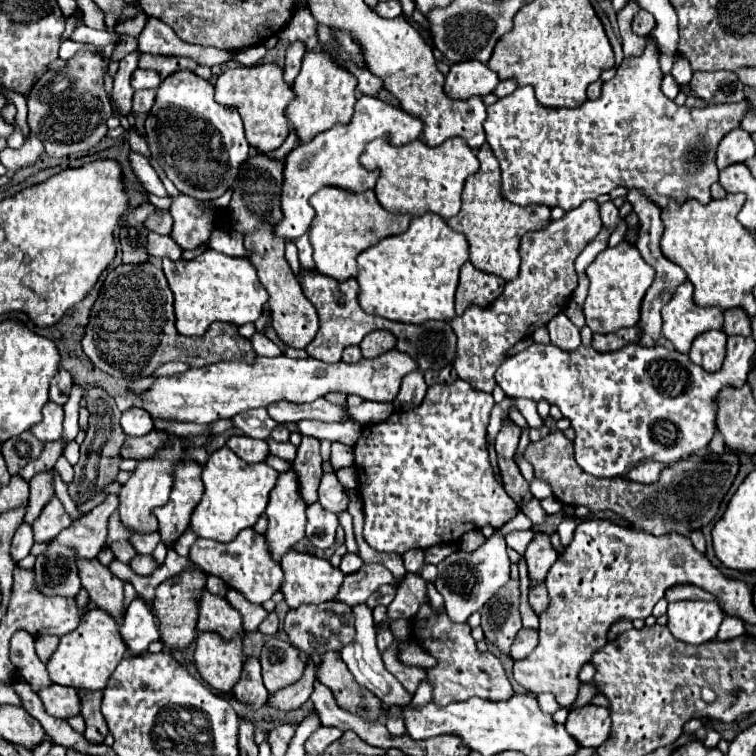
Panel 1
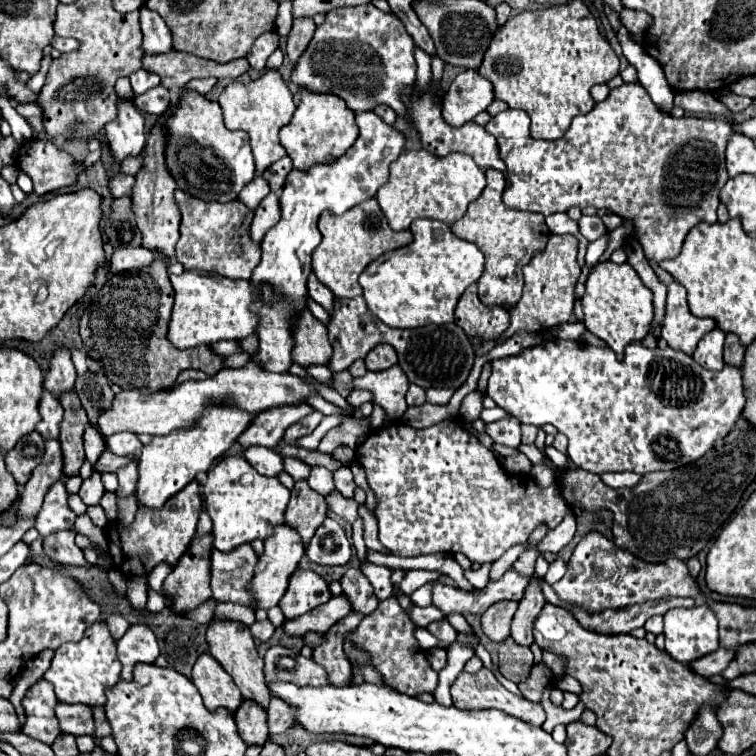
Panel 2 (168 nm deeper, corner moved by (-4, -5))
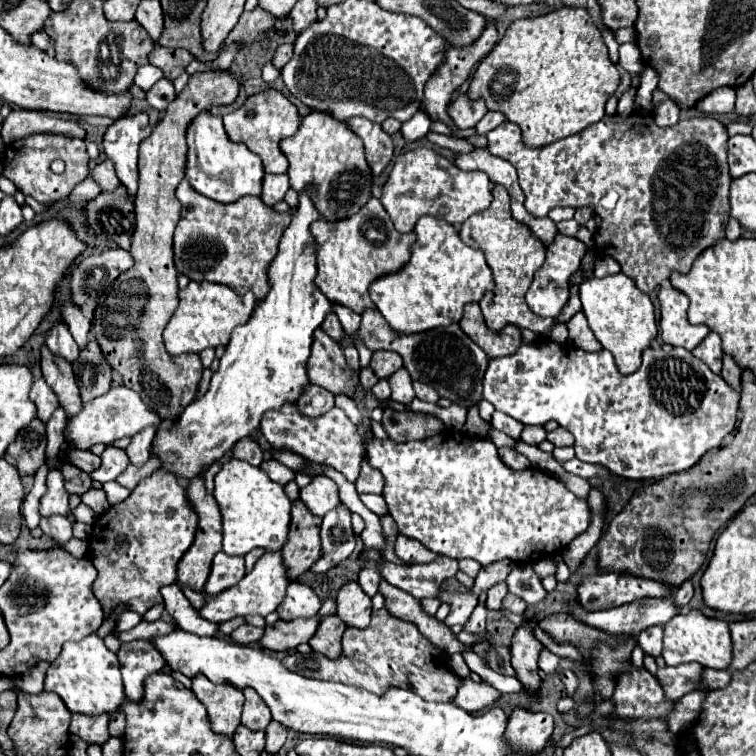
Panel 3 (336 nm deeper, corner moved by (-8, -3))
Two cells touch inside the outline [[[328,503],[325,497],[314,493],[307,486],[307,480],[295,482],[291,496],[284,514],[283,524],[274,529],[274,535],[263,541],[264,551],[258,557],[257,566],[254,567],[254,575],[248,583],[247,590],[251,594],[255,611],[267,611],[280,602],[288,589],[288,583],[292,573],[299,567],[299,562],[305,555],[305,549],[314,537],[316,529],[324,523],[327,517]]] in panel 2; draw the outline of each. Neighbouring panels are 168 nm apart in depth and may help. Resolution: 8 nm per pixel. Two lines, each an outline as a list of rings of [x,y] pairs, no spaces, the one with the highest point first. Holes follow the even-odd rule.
[[[307,480],[295,482],[284,514],[283,524],[297,530],[303,546],[310,544],[316,529],[327,517],[328,503],[325,497],[314,493],[307,486]]]
[[[281,524],[274,529],[274,535],[263,541],[264,551],[258,557],[257,566],[254,567],[254,575],[248,583],[247,590],[251,594],[255,611],[267,611],[280,602],[288,589],[288,583],[292,573],[299,567],[299,562],[305,555],[306,547],[303,546],[297,530],[290,529],[290,526]]]

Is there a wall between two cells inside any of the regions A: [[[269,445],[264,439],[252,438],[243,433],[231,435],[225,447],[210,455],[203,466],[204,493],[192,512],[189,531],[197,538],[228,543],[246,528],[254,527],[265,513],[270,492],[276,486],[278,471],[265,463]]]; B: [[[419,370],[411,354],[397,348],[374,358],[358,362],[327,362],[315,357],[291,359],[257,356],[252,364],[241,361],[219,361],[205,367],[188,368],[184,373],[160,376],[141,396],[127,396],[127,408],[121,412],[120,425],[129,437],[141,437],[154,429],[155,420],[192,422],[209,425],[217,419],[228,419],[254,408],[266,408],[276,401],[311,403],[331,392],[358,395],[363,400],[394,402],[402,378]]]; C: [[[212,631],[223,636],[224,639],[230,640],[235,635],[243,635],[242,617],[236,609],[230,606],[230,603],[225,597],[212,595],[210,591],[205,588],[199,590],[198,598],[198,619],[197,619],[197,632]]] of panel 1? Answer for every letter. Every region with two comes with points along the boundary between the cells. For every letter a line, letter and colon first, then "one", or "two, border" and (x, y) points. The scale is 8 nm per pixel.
A: two, border (225, 446), (231, 448), (247, 462), (264, 462)
B: two, border (127, 408), (132, 405), (140, 406), (155, 419)
C: one

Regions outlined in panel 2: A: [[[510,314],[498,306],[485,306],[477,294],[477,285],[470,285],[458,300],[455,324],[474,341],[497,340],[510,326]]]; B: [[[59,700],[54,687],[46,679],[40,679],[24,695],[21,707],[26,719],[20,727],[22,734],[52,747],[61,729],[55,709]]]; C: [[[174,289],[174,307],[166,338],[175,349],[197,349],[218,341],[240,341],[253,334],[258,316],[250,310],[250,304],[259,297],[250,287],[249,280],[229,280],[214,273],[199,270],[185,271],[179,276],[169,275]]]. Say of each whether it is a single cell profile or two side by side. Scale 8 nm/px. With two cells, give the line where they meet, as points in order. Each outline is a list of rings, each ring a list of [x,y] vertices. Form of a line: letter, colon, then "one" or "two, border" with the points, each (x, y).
A: one
B: one
C: one

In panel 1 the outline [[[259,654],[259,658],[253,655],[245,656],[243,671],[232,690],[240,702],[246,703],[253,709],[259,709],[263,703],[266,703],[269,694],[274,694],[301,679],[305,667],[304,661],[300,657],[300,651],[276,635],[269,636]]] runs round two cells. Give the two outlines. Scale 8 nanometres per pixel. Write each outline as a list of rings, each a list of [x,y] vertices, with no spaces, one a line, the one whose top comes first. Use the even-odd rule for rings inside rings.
[[[276,635],[269,636],[259,654],[262,678],[269,694],[302,678],[305,663],[300,657],[300,651],[291,643],[282,641]]]
[[[246,655],[243,671],[232,692],[240,702],[253,709],[259,709],[269,698],[269,692],[264,686],[259,658]]]

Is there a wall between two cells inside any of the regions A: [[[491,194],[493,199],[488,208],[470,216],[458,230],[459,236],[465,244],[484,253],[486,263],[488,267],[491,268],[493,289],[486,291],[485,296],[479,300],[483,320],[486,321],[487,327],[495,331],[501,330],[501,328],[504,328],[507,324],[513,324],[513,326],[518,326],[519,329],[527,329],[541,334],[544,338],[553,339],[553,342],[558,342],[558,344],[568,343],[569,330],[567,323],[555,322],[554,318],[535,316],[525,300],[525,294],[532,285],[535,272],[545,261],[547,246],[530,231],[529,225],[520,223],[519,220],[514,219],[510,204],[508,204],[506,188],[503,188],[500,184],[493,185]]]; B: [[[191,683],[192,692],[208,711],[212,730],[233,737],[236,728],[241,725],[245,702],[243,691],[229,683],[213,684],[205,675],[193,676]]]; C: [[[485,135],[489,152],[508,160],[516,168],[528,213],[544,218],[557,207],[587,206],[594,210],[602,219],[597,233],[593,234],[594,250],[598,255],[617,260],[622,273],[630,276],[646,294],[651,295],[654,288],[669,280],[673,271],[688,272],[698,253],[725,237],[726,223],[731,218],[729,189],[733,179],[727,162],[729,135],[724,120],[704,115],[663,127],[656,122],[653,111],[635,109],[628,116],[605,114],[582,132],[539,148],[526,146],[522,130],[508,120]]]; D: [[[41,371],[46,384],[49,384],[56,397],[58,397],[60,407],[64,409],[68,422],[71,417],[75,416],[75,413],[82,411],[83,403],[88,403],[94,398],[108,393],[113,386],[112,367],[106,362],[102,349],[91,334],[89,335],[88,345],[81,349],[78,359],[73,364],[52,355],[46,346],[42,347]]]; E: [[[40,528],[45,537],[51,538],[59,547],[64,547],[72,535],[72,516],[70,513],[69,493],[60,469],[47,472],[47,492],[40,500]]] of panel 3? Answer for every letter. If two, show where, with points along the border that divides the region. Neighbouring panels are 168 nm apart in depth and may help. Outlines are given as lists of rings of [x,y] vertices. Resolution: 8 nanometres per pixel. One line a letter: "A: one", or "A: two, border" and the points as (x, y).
A: one
B: one
C: one
D: two, border (71, 364), (79, 396), (83, 402)
E: two, border (69, 516), (54, 514), (41, 517)

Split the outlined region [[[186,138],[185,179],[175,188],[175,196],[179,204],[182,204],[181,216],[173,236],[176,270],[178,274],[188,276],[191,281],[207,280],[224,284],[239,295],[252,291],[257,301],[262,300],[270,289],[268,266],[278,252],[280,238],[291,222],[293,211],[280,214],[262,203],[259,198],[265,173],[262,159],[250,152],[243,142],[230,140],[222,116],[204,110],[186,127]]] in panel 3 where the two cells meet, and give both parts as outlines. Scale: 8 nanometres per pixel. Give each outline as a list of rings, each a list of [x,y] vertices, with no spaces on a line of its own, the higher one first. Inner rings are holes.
[[[204,110],[186,127],[186,138],[184,175],[195,192],[219,203],[234,203],[246,195],[260,197],[265,173],[262,159],[250,152],[243,142],[230,140],[222,116],[215,116]]]
[[[186,179],[175,188],[175,196],[182,204],[173,236],[178,274],[188,276],[191,281],[224,284],[239,295],[252,291],[257,301],[262,300],[270,289],[268,266],[278,252],[280,238],[291,222],[293,211],[280,214],[263,204],[258,196],[251,195],[234,203],[219,203],[195,192]]]

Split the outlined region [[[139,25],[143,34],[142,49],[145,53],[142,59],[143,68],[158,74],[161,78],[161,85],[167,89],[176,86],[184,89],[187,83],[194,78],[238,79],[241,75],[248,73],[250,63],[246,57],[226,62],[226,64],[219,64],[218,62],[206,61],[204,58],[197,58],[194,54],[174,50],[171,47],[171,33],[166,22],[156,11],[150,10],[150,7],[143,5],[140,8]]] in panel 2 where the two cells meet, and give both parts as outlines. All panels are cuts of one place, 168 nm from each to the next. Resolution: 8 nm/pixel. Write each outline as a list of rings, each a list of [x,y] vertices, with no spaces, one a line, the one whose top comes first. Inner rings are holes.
[[[143,5],[139,10],[139,25],[143,34],[145,54],[171,52],[171,33],[164,19],[150,7]]]
[[[174,49],[162,54],[145,54],[142,65],[149,72],[158,74],[161,85],[167,89],[176,86],[184,89],[194,78],[238,79],[241,75],[248,73],[250,68],[246,57],[219,64]]]

